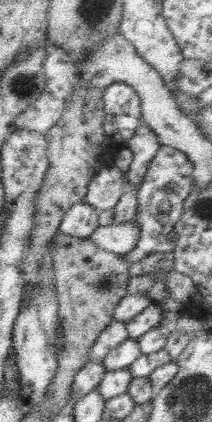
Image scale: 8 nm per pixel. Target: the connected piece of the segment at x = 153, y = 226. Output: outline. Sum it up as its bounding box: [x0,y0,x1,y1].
[121,146,196,265]

